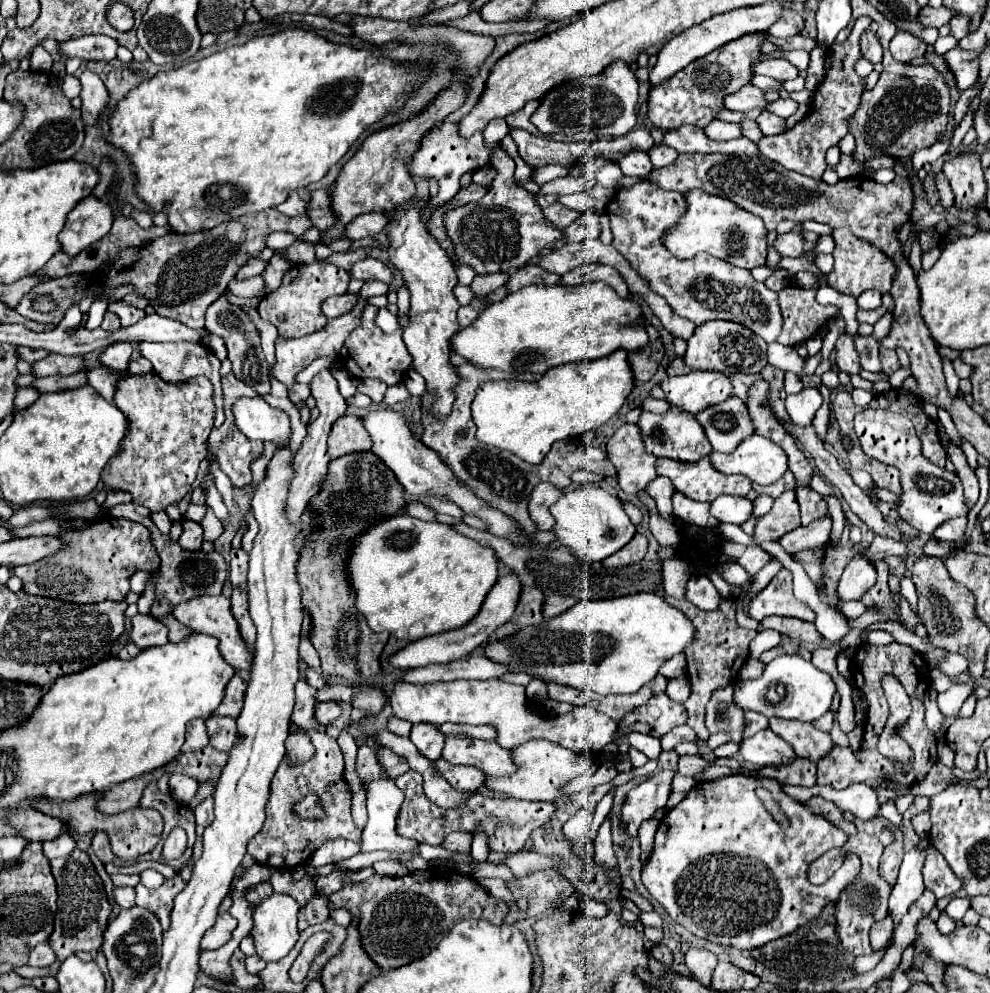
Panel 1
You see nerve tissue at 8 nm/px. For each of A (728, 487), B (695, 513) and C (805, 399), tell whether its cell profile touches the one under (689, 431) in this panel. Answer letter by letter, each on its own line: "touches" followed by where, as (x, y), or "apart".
A: touches (680, 460)
B: apart
C: apart

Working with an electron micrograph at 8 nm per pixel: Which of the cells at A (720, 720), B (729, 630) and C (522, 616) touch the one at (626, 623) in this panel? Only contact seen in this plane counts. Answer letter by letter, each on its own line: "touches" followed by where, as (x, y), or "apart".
A: apart
B: touches (688, 619)
C: touches (517, 631)

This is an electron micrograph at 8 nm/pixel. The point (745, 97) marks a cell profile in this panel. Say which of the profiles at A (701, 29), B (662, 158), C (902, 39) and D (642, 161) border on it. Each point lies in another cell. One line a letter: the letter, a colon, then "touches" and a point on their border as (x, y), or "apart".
A: apart
B: apart
C: apart
D: apart

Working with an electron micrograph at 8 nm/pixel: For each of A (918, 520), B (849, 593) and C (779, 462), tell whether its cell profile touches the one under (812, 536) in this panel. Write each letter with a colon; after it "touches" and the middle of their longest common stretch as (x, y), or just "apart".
A: apart
B: apart
C: apart

